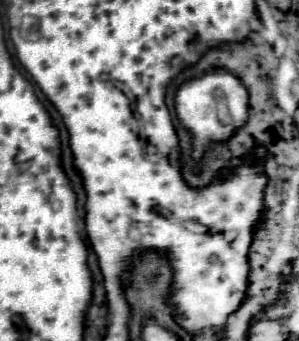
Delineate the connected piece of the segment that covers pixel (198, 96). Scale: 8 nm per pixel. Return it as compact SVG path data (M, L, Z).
M224 69L206 73L180 85L176 93L176 113L180 123L194 135L194 157L200 159L212 141L228 139L248 117L248 91L242 81Z

